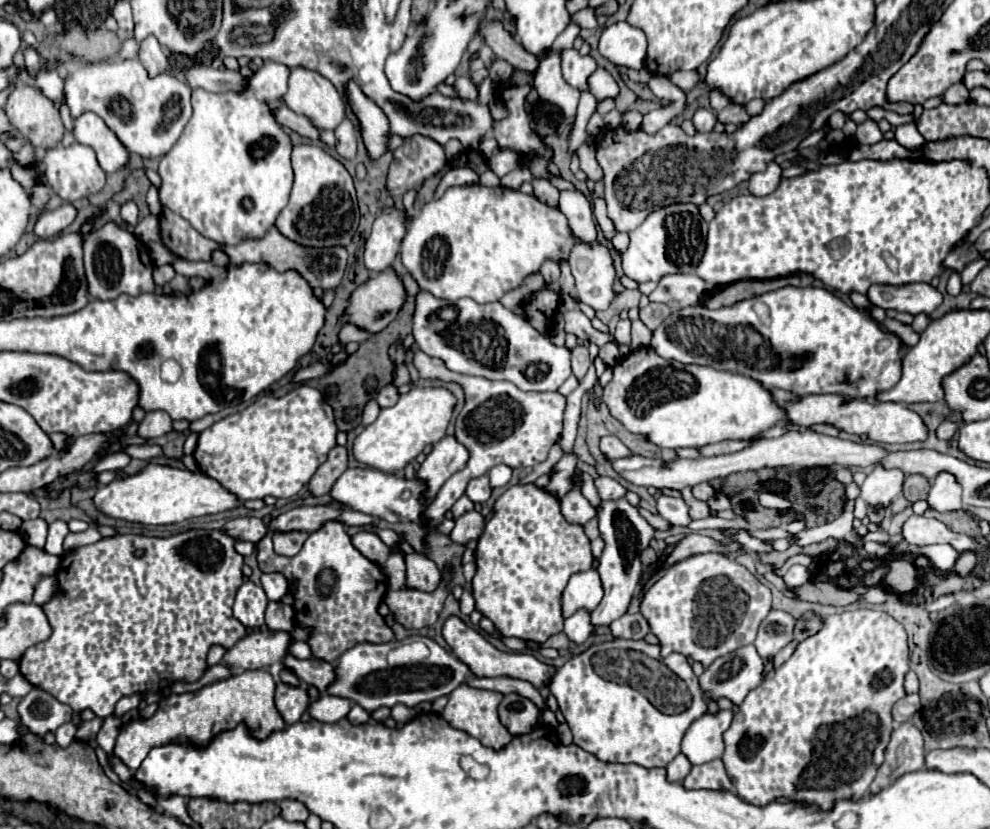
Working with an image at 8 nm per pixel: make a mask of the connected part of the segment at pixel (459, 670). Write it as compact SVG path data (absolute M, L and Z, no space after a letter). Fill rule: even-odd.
M413 635L413 637L407 637L405 641L393 641L393 643L381 643L381 645L359 643L339 657L339 663L335 665L335 669L337 669L337 681L327 689L327 693L337 697L347 697L359 703L369 713L379 707L393 707L395 703L415 707L417 703L433 701L441 695L449 695L453 689L457 689L465 681L465 675L469 673L469 667L465 667L465 663L461 663L453 653L437 645L433 639L421 637L421 635ZM413 641L425 643L429 647L429 657L417 663L389 665L387 661L389 651Z

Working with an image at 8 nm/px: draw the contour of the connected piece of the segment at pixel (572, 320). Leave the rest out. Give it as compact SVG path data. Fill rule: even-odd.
M567 311L563 317L565 317L565 331L577 335L581 341L591 341L599 347L603 347L609 341L615 341L613 335L605 335L605 333L595 331L591 327L589 317L583 311Z

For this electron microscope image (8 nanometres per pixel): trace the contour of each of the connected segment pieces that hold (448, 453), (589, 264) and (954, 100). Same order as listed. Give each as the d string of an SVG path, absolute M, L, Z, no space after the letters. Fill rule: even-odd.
M445 435L439 443L433 445L433 451L421 463L417 477L427 483L425 499L427 503L437 495L441 485L457 471L465 467L469 459L469 451L463 443L457 443L455 435Z
M601 243L575 245L569 257L571 273L575 277L575 289L583 303L595 311L607 309L613 301L613 259L611 251Z
M953 83L953 87L949 87L949 91L945 91L943 101L951 103L951 105L965 103L965 101L969 101L969 89L963 83Z

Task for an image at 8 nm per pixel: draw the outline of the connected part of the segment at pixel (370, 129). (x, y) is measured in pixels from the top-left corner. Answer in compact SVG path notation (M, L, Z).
M349 83L343 99L357 117L369 157L375 161L381 155L385 155L389 151L389 137L391 137L387 115L371 99L365 99L365 93L355 83Z

